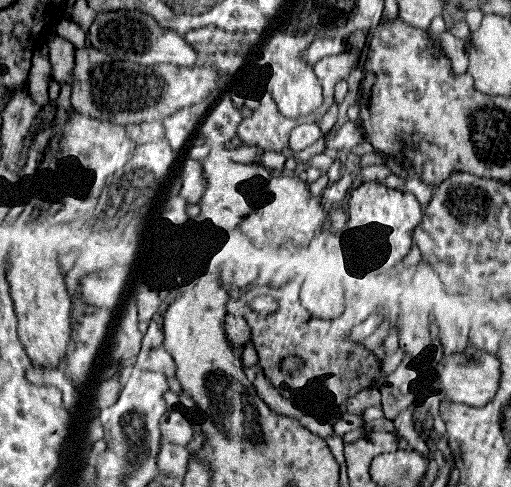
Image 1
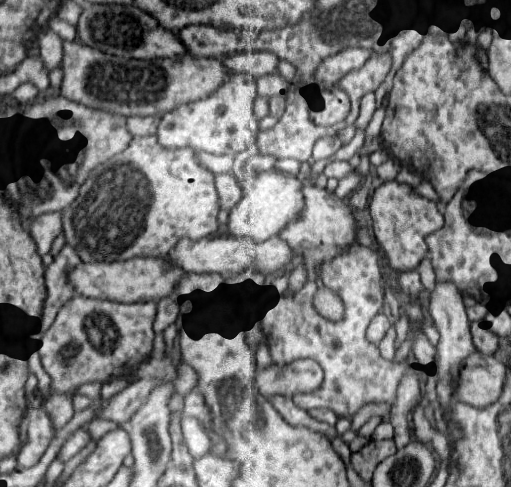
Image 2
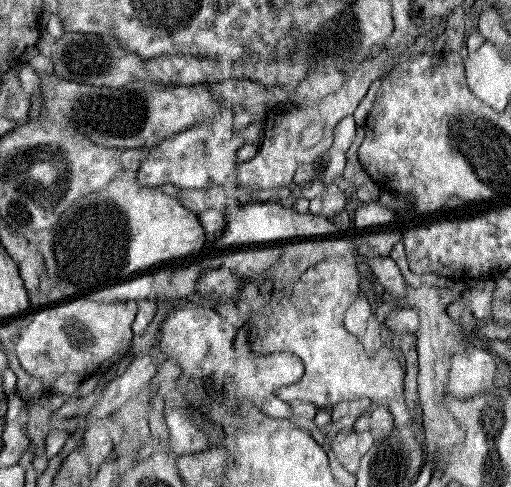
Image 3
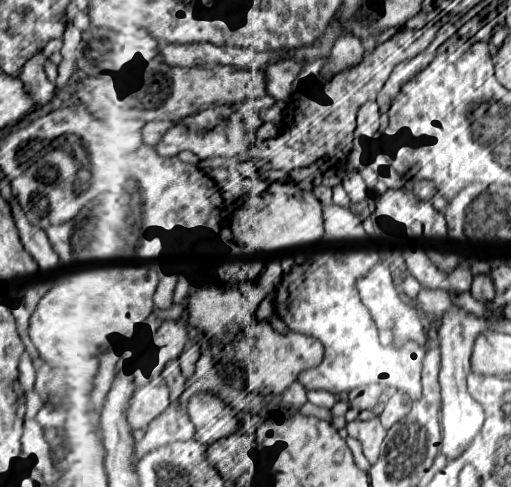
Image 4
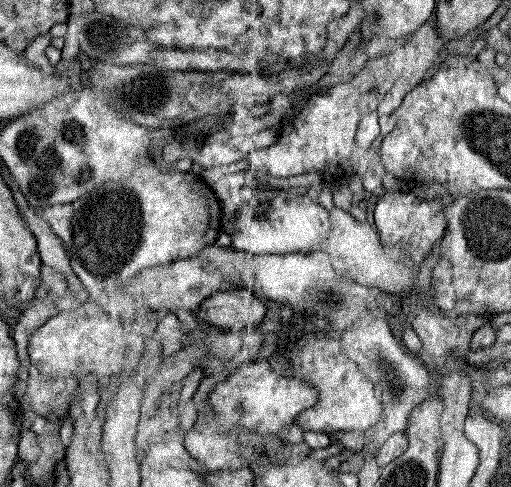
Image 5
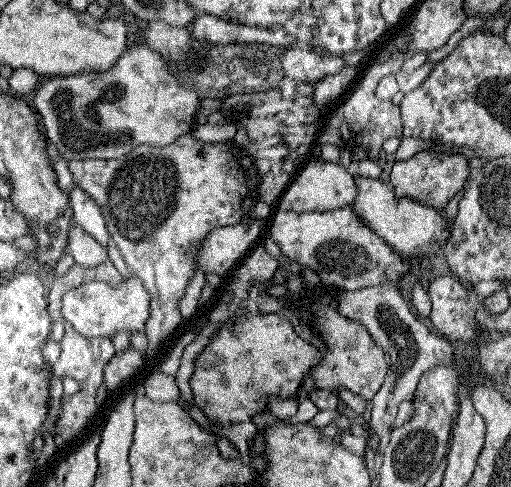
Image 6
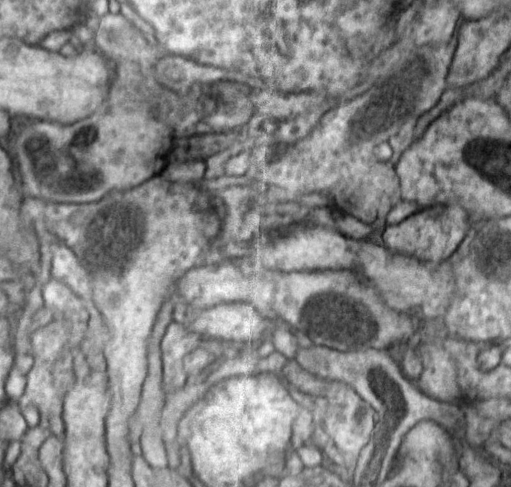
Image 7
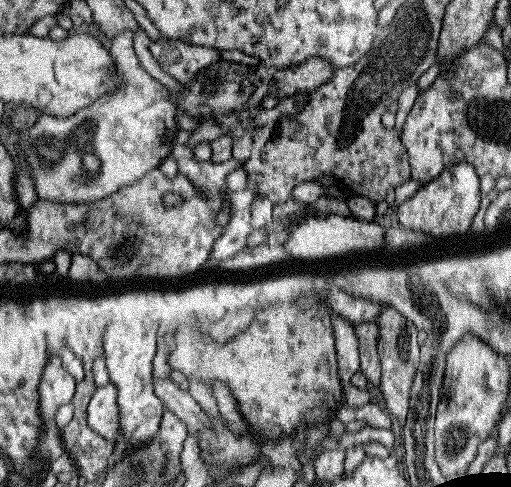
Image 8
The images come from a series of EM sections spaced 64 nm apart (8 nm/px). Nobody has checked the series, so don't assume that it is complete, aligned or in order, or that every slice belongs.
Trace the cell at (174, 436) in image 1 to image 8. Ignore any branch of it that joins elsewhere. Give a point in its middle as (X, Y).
(286, 371)

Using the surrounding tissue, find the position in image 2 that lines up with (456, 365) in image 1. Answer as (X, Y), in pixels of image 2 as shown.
(453, 367)

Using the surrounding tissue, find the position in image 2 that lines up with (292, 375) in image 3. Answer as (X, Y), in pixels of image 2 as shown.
(313, 384)

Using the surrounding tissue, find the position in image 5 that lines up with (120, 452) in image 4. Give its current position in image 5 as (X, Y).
(115, 479)

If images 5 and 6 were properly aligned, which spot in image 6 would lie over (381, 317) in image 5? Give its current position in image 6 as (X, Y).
(392, 277)

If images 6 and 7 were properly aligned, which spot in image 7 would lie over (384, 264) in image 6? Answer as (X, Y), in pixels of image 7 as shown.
(375, 325)

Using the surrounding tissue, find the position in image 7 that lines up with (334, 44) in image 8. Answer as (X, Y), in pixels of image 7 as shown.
(339, 77)

